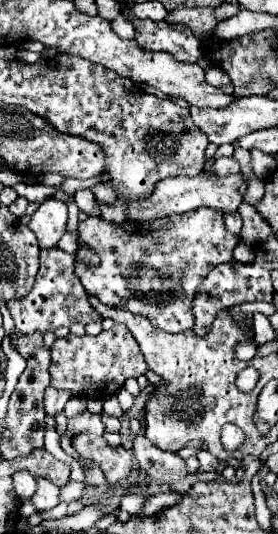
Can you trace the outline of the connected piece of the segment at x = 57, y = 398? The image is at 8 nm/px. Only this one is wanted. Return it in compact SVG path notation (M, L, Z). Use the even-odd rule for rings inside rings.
M54 386L46 388L46 394L44 394L46 414L48 414L48 416L56 416L58 412L64 410L64 406L66 406L66 402L68 402L70 398L72 398L70 392L62 392L62 390L54 388Z

